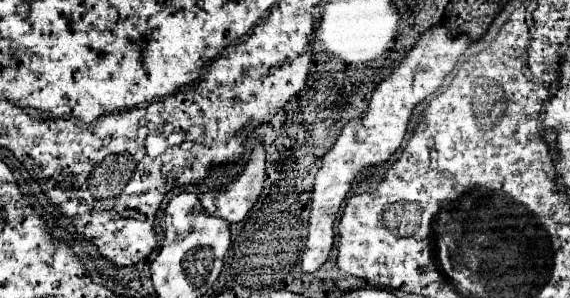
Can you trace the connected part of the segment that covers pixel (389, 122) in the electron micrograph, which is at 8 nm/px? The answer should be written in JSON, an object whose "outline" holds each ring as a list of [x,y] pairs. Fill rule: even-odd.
{"outline":[[[444,25],[432,27],[420,37],[416,47],[406,53],[404,61],[392,71],[392,75],[382,79],[382,83],[374,89],[366,113],[344,125],[344,129],[336,137],[336,143],[322,157],[322,167],[318,169],[316,175],[316,183],[312,191],[308,239],[302,253],[304,273],[314,273],[320,269],[322,263],[328,261],[328,255],[334,247],[334,231],[332,231],[334,219],[348,191],[352,189],[354,183],[368,179],[370,171],[376,165],[386,163],[392,157],[392,153],[400,147],[406,135],[414,107],[442,87],[444,77],[452,73],[452,69],[464,55],[466,47],[468,47],[468,37],[450,39],[450,33],[448,29],[444,29]]]}

